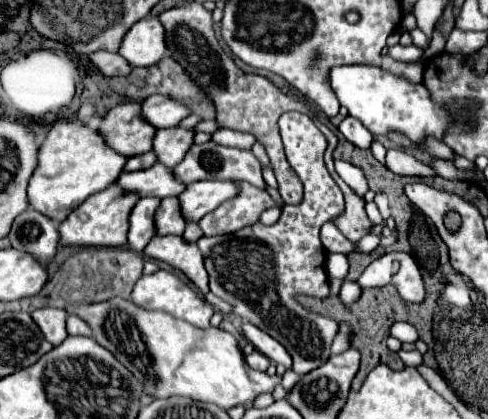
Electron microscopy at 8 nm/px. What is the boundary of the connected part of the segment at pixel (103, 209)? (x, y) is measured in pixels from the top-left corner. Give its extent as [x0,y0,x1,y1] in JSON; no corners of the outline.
[59,184,135,246]

